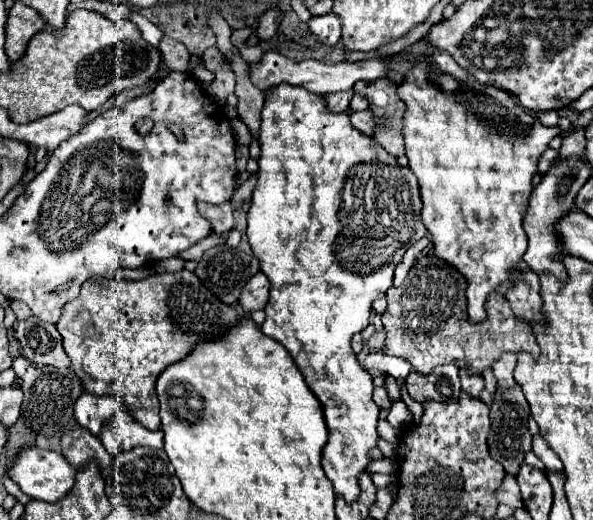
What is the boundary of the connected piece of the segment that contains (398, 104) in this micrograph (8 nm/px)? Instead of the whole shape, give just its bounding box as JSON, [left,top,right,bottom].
[370,79,406,157]

